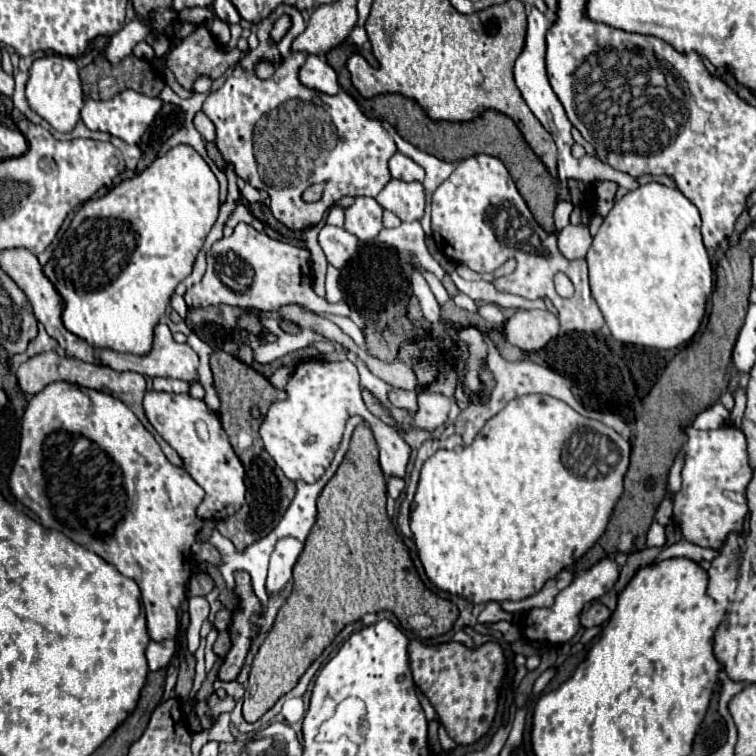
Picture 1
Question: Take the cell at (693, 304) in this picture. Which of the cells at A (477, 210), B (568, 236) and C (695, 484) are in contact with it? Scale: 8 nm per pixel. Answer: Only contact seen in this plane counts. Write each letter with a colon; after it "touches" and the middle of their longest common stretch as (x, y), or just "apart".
A: touches (591, 293)
B: touches (586, 252)
C: apart

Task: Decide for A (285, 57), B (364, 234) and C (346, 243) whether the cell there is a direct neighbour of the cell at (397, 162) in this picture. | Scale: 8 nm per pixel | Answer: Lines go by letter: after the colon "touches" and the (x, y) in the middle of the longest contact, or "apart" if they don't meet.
A: touches (387, 164)
B: apart
C: apart

